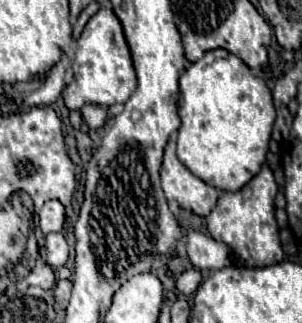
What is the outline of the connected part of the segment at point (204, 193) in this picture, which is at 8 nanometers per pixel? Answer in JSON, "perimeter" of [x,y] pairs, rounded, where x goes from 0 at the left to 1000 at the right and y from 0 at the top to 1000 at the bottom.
{"perimeter":[[[570,418],[543,455],[530,548],[556,622],[589,622],[596,641],[675,672],[709,647],[728,591],[682,573],[596,505],[596,492],[583,486],[583,418]]]}

